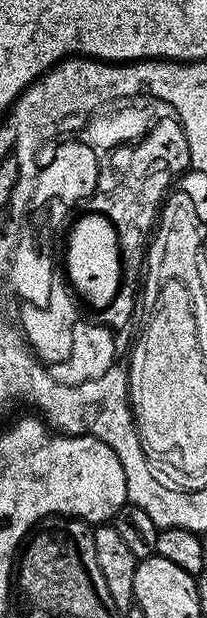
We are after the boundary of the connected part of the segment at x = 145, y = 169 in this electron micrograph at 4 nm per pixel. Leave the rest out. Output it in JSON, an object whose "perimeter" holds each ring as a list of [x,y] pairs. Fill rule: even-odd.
{"perimeter":[[[167,129],[163,133],[165,141],[150,141],[150,138],[144,137],[135,142],[135,149],[129,149],[129,143],[121,144],[117,147],[117,153],[110,150],[102,156],[99,165],[99,180],[96,183],[95,192],[89,198],[89,210],[86,214],[90,218],[96,218],[101,215],[103,219],[108,220],[108,226],[122,228],[126,234],[137,234],[140,238],[151,239],[156,220],[160,218],[159,206],[167,199],[172,190],[171,182],[175,179],[176,172],[169,168],[169,161],[177,161],[177,168],[183,169],[189,163],[189,145],[186,141],[181,141],[181,136]],[[154,163],[160,163],[163,171],[151,171]]]}

